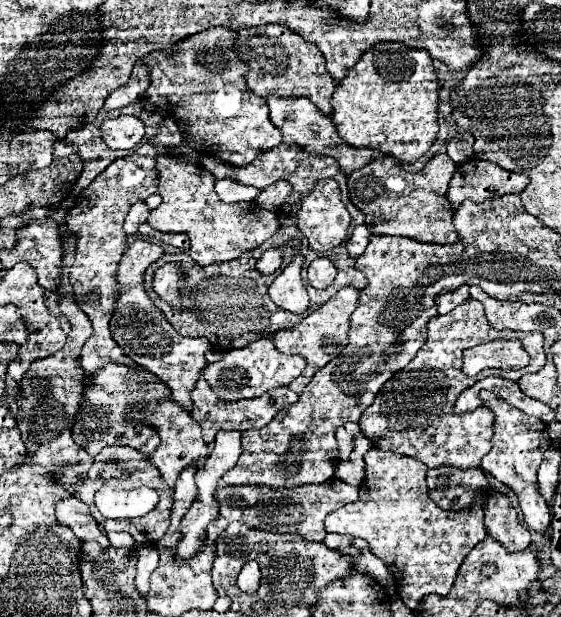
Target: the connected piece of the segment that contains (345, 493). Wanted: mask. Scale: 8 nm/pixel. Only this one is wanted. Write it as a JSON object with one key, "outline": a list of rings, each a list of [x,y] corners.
{"outline":[[[329,479],[319,485],[303,485],[301,489],[269,489],[265,485],[225,485],[217,489],[219,515],[227,517],[227,523],[243,521],[251,529],[263,529],[269,533],[297,533],[307,541],[323,541],[325,539],[325,517],[347,505],[357,501],[359,489],[347,485],[341,479]]]}

